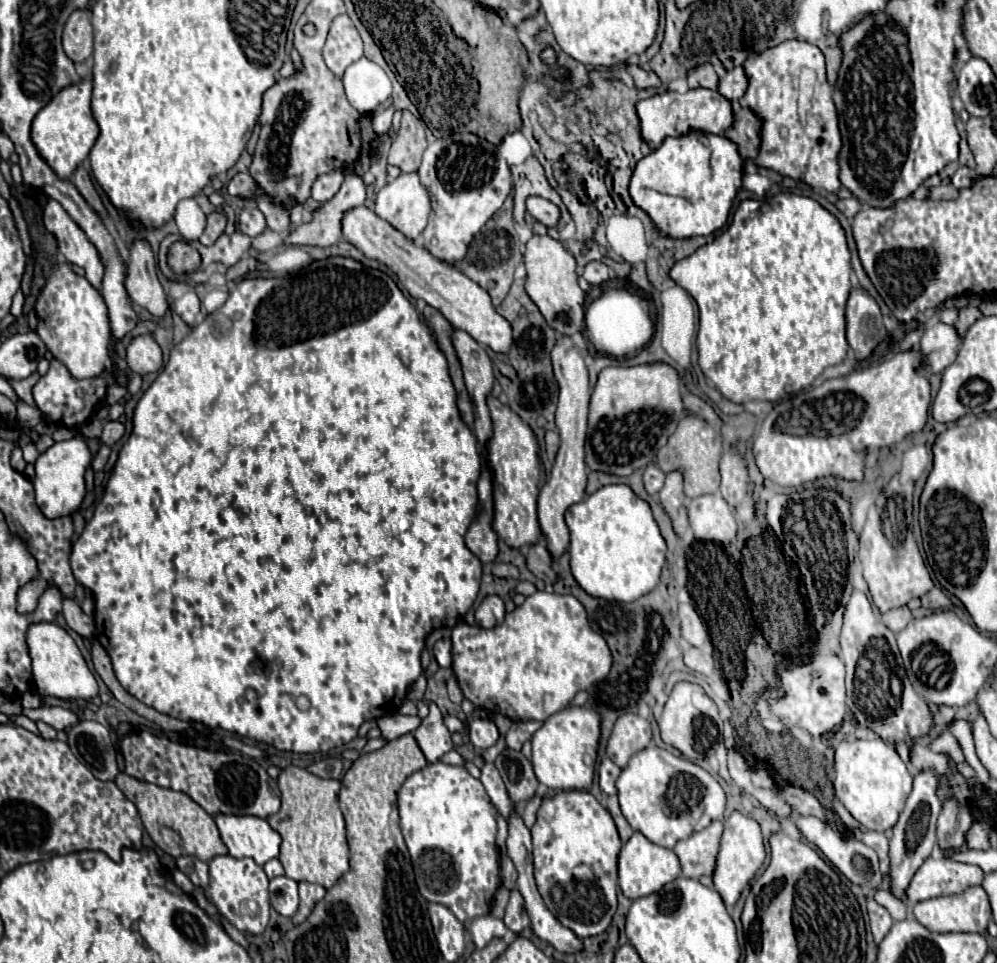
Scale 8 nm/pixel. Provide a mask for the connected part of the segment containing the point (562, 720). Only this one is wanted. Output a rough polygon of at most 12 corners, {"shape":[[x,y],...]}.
{"shape":[[566,707],[532,735],[550,789],[590,789],[602,717]]}

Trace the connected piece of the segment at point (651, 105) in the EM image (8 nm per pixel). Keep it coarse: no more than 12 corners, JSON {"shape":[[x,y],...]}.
{"shape":[[712,89],[668,91],[636,105],[656,149],[690,129],[724,133],[730,101]]}

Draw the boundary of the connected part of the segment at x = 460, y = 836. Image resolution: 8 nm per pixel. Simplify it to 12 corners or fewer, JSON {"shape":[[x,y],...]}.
{"shape":[[460,765],[398,791],[416,885],[464,925],[502,879],[498,809]]}

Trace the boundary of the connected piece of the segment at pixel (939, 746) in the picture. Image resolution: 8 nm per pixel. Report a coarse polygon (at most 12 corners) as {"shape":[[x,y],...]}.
{"shape":[[942,731],[928,745],[936,753],[950,753],[960,773],[978,783],[952,733]]}

